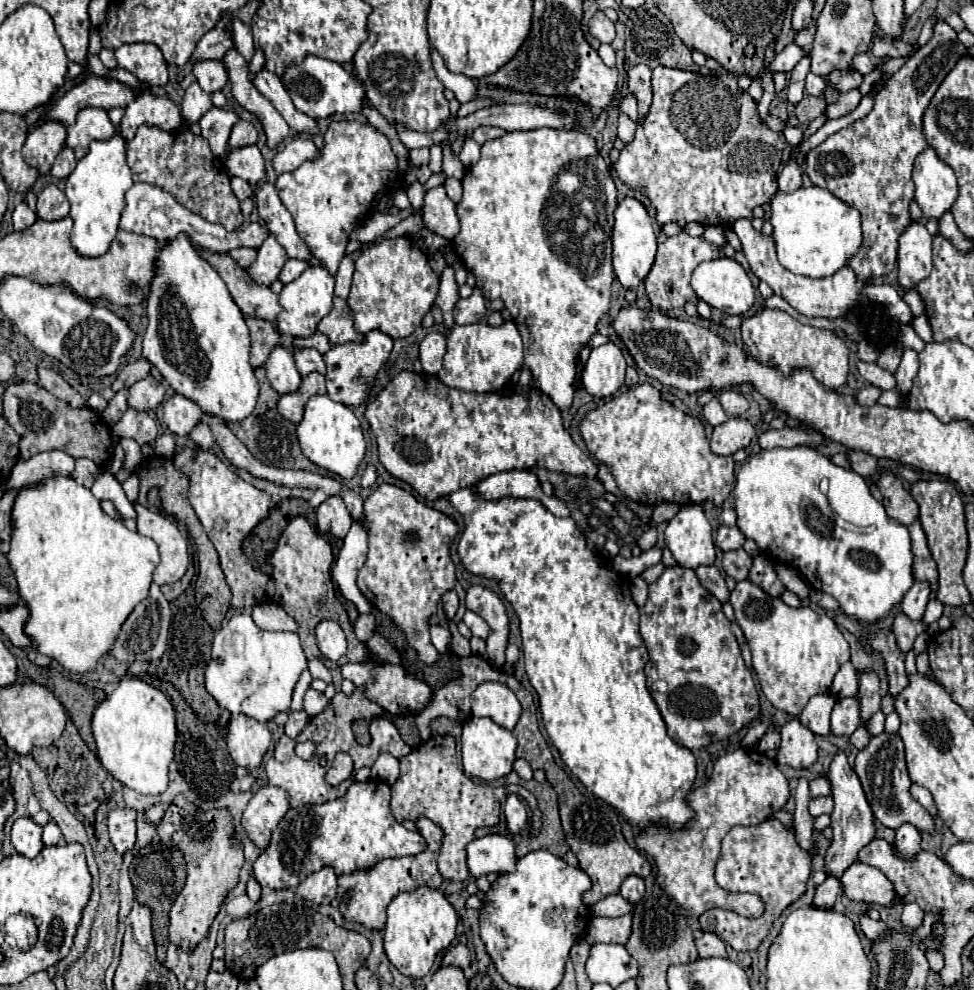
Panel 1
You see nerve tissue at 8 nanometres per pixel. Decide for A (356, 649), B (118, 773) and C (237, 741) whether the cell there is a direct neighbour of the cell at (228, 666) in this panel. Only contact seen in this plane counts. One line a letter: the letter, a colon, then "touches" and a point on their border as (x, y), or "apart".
A: touches (301, 646)
B: apart
C: touches (250, 717)

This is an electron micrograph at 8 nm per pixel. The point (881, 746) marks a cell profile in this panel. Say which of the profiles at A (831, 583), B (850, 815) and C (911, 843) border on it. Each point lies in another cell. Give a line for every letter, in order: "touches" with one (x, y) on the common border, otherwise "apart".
A: apart
B: touches (864, 793)
C: touches (909, 824)

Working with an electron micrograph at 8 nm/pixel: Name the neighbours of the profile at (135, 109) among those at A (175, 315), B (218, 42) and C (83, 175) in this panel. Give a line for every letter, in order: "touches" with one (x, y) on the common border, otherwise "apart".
A: apart
B: apart
C: touches (121, 135)

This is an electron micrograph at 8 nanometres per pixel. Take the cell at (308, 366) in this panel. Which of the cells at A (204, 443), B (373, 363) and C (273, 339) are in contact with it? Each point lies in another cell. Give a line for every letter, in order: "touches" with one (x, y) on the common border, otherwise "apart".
A: apart
B: touches (325, 365)
C: apart

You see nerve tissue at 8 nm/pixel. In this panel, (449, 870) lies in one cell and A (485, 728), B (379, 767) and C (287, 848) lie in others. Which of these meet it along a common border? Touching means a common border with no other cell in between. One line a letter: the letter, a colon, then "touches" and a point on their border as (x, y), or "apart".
A: touches (464, 770)
B: touches (399, 772)
C: touches (390, 806)

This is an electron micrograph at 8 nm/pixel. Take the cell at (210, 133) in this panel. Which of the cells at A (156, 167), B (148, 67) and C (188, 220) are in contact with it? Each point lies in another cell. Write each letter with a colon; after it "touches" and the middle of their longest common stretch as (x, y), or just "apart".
A: touches (209, 147)
B: apart
C: apart

